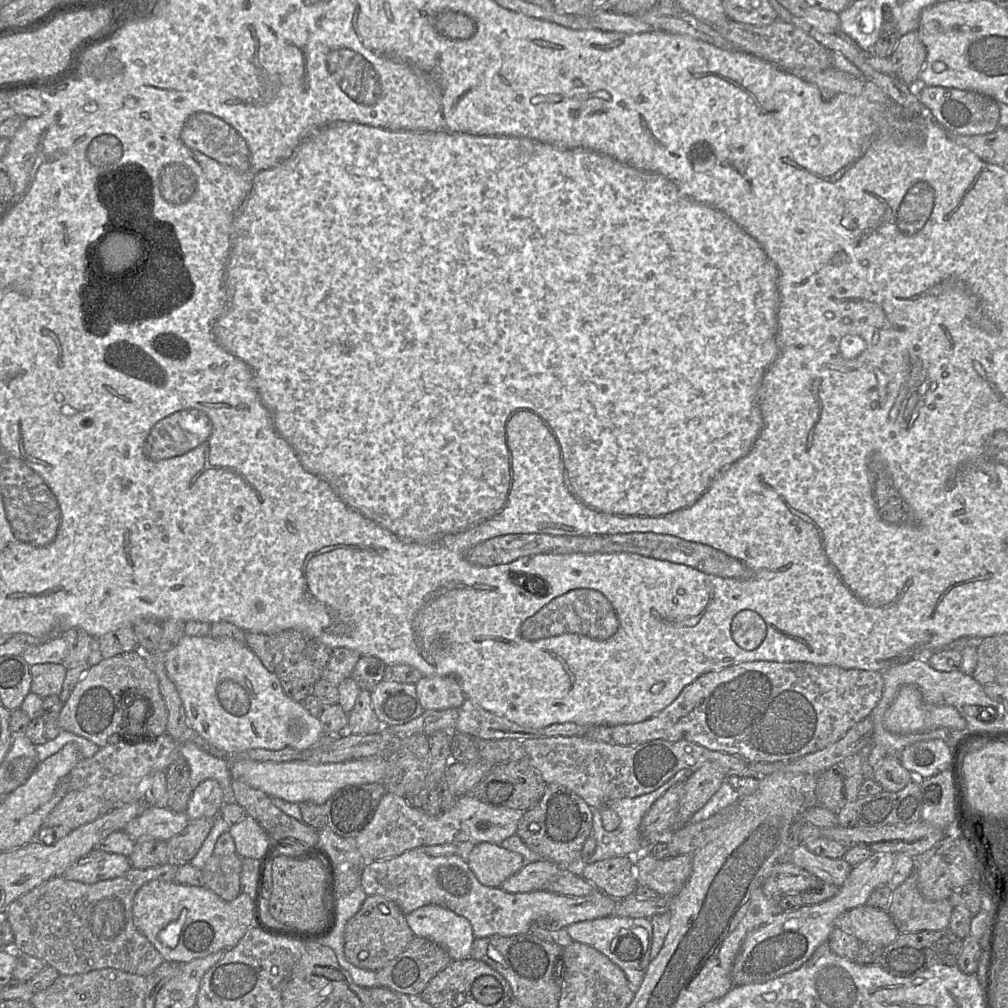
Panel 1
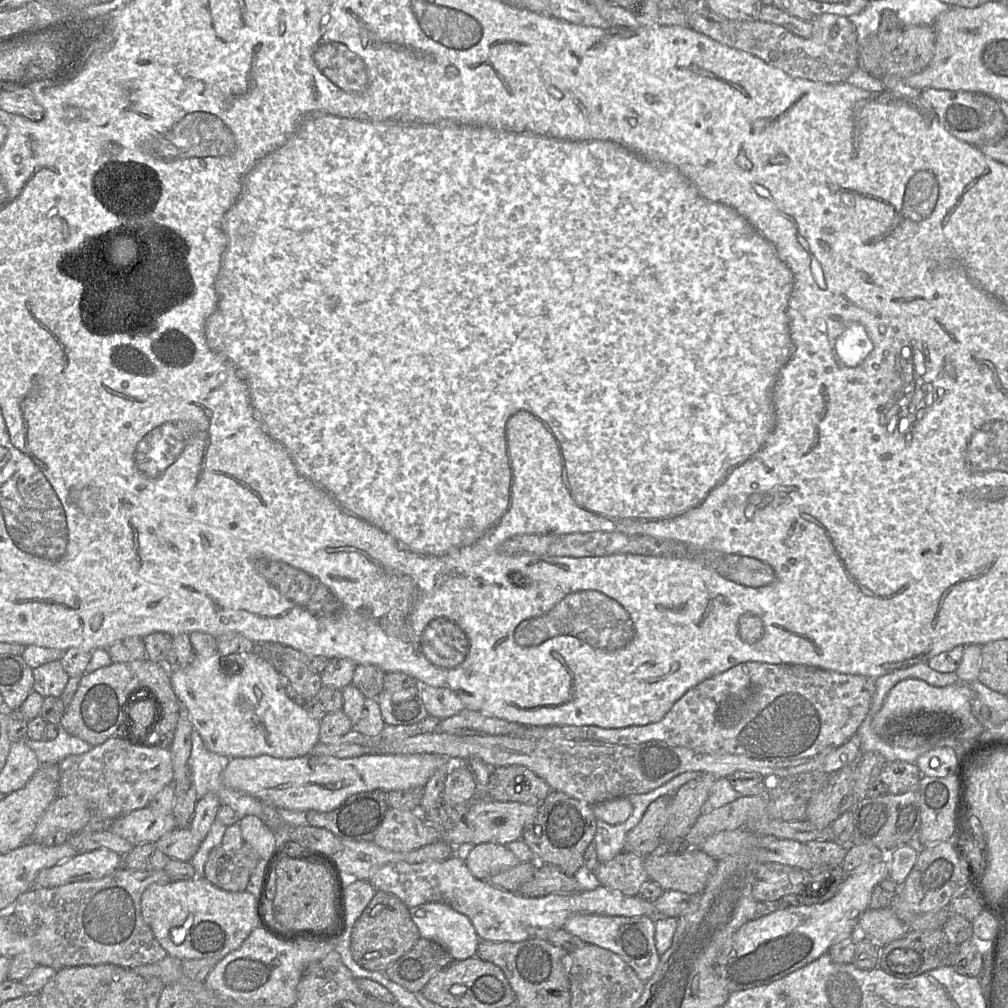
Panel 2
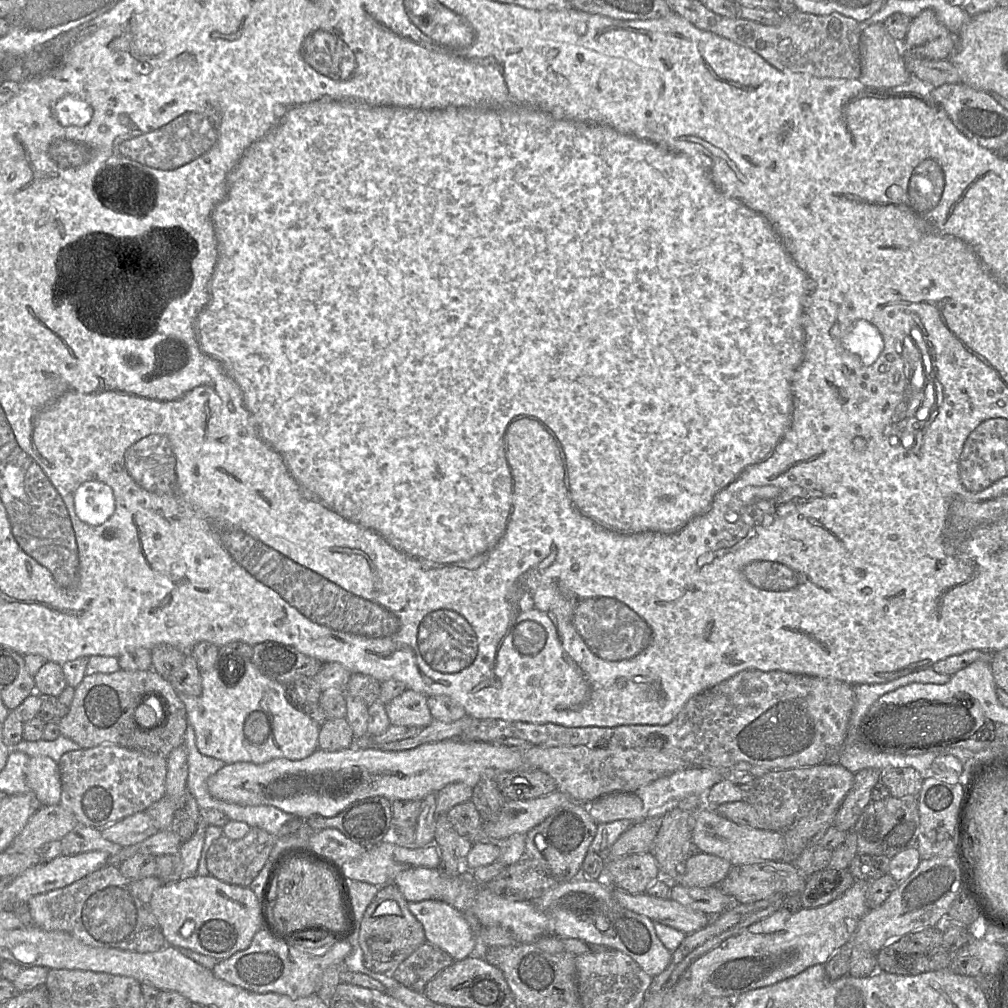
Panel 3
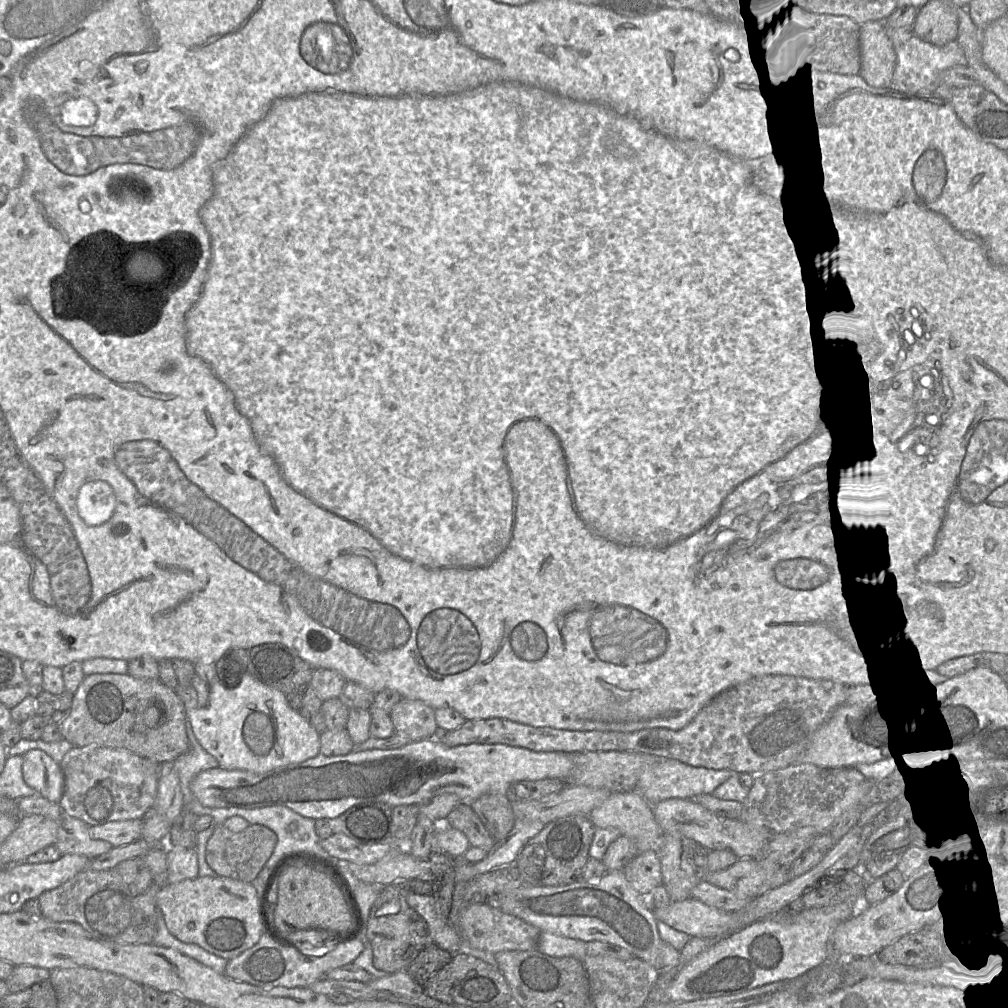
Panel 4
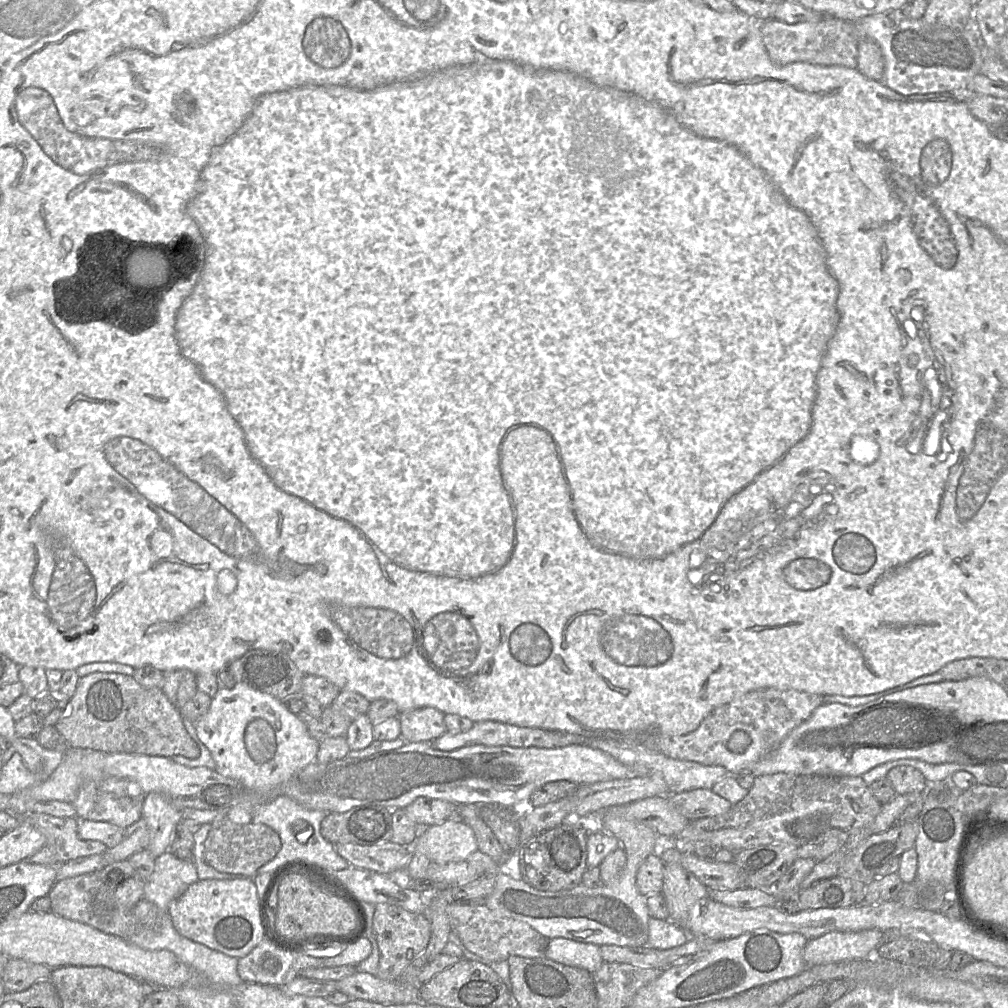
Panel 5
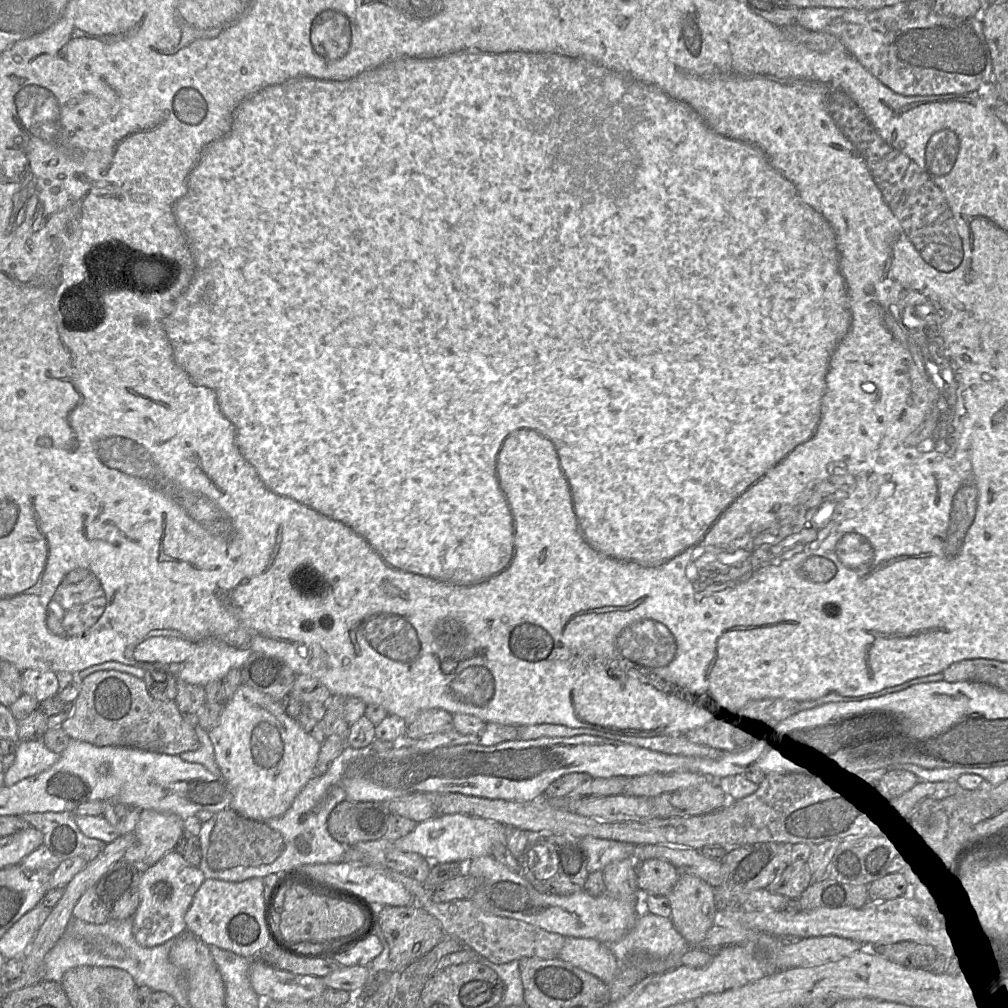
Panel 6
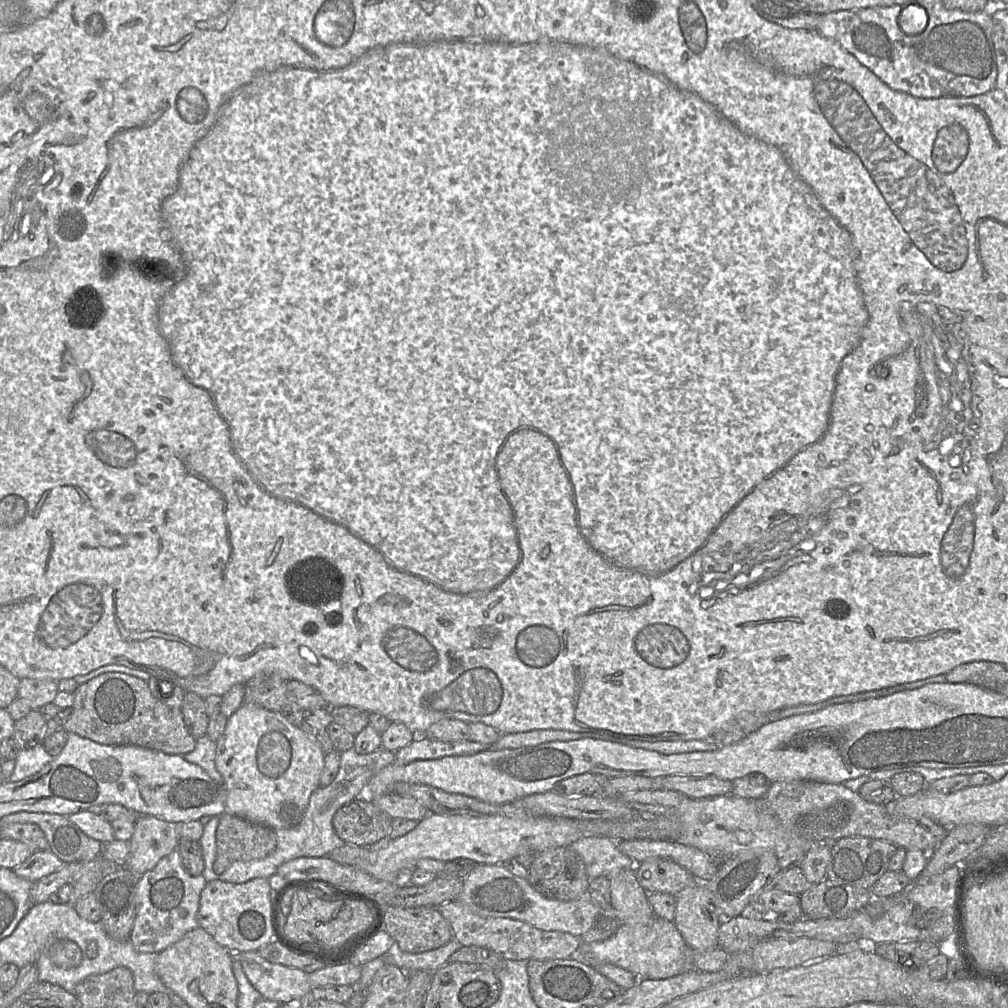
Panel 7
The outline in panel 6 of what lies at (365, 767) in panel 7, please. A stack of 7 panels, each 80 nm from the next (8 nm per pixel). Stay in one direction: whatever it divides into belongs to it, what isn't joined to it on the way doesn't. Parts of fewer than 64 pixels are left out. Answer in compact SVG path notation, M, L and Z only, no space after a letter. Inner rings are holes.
M375 739L368 746L355 749L345 747L342 754L330 765L324 775L313 777L296 796L290 808L280 817L270 818L265 821L267 826L278 831L284 841L284 850L278 858L270 864L257 867L234 867L224 870L212 870L207 863L207 851L209 848L210 834L215 825L215 814L210 811L199 811L196 817L202 822L198 835L201 847L201 861L198 868L206 879L217 879L229 882L241 882L250 878L264 878L269 874L278 874L295 866L319 863L339 863L346 859L346 846L335 840L327 829L327 820L331 811L346 799L344 784L341 781L342 774L351 761L365 758L369 755L383 753L395 749L400 741L382 741Z

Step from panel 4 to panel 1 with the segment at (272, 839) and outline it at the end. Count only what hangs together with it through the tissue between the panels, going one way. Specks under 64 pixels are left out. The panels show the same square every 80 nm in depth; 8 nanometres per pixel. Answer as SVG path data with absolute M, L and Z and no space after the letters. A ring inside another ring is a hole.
M212 854L202 869L205 885L225 901L234 900L241 892L242 857Z

